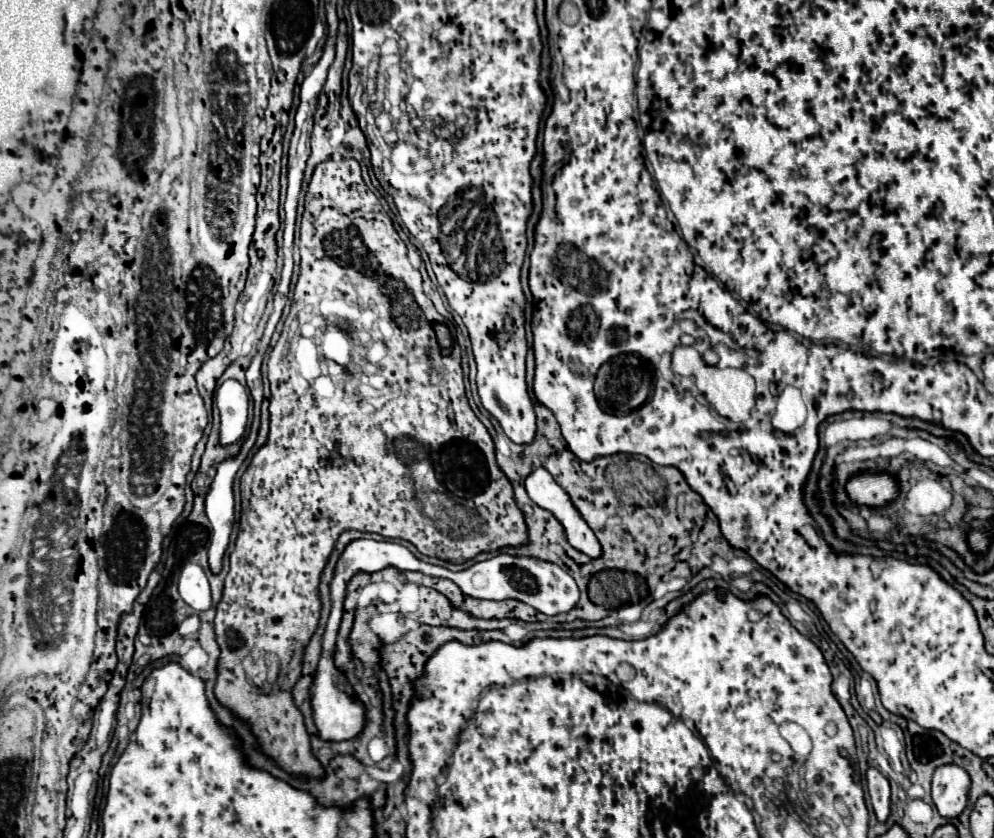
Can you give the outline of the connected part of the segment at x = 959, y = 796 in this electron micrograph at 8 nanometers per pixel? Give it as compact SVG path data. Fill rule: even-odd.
M946 764L940 768L942 770L934 772L932 778L932 800L938 814L952 820L958 818L968 806L970 778L968 772L956 764ZM962 774L966 778L962 778Z

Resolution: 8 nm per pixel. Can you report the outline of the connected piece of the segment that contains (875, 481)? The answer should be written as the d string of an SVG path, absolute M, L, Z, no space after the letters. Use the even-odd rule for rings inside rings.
M862 472L846 484L850 500L876 508L886 506L898 496L898 482L888 474L868 474Z

